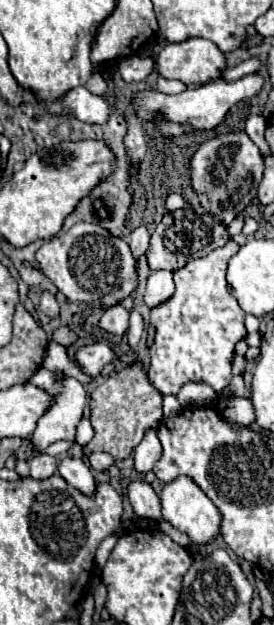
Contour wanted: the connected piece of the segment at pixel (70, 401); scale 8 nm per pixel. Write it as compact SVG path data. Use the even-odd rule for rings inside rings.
M44 366L30 378L30 382L52 396L52 402L50 402L48 410L44 412L44 416L40 418L40 422L38 422L38 426L36 426L34 434L32 434L34 454L38 450L48 448L50 444L54 444L58 440L74 442L76 440L76 428L78 428L80 420L82 420L82 412L84 412L84 406L86 406L86 390L84 390L84 386L76 378L72 378L72 376L58 376L56 372L46 370Z

